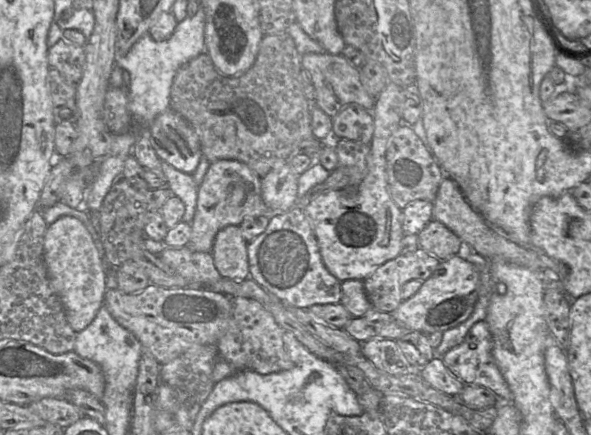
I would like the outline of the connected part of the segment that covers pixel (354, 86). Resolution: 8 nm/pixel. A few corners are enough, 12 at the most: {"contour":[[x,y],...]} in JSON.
{"contour":[[306,53],[313,104],[331,118],[343,106],[372,111],[375,98],[341,54]]}

